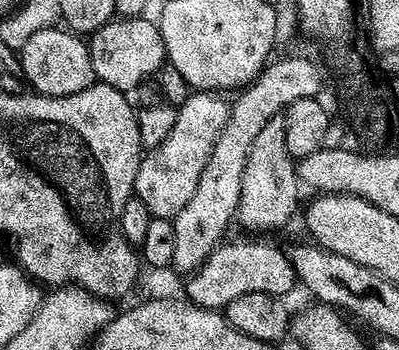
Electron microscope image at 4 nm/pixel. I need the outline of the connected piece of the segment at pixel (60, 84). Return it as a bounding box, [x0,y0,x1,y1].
[18,25,96,97]

